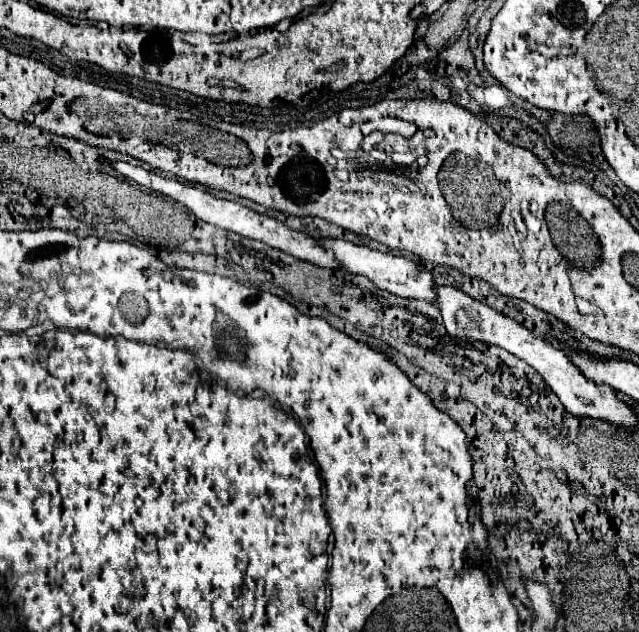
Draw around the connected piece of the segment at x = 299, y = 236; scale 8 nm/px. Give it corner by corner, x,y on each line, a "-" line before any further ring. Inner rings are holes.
116,162
114,168
116,168
124,178
134,180
134,182
138,182
138,184
142,184
142,186
148,186
148,188
152,188
152,190
156,190
156,192
162,192
162,194
170,196
172,200
176,200
176,202
180,202
182,206
186,206
188,210
192,210
200,220
204,220
204,222
208,222
208,224
212,224
212,226
218,226
218,228
228,230
228,232
236,232
236,234
240,234
240,236
244,236
244,238
250,238
250,240
260,240
260,242
264,242
264,244
268,244
268,246
272,246
272,248
276,248
276,250
282,250
282,252
286,252
286,254
290,254
290,256
294,256
294,258
298,258
298,260
310,262
310,264
314,264
314,266
340,270
340,264
336,262
332,250
322,248
318,242
314,242
312,236
306,236
304,232
292,230
292,228
288,228
284,222
280,222
280,220
276,220
276,218
272,218
272,216
258,214
258,212
254,212
254,210
250,210
250,208
246,208
246,206
242,206
242,204
238,204
238,202
224,200
224,198
216,198
216,196
212,196
212,194
208,194
208,192
202,192
202,190
194,188
192,184
184,184
184,182
178,180
178,178
160,176
160,174
150,172
150,170
144,170
144,168
140,168
140,166
132,166
132,164
128,164
128,162

